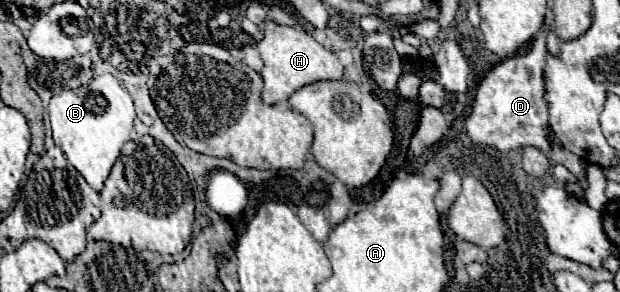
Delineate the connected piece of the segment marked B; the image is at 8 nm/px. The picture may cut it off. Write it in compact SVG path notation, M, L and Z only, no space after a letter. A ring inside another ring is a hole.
M99 75L85 87L53 95L49 101L49 119L53 139L63 149L67 161L95 191L101 191L121 147L131 139L135 107L127 89L113 75Z

